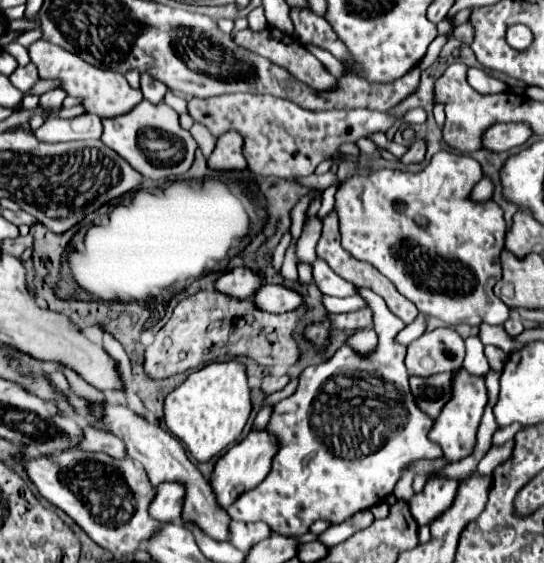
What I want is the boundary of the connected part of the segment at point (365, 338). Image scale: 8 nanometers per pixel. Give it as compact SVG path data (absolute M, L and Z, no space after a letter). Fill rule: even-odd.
M364 329L364 331L358 331L354 333L350 339L348 339L348 345L352 345L358 353L368 353L374 349L374 345L378 343L378 335L374 329Z

